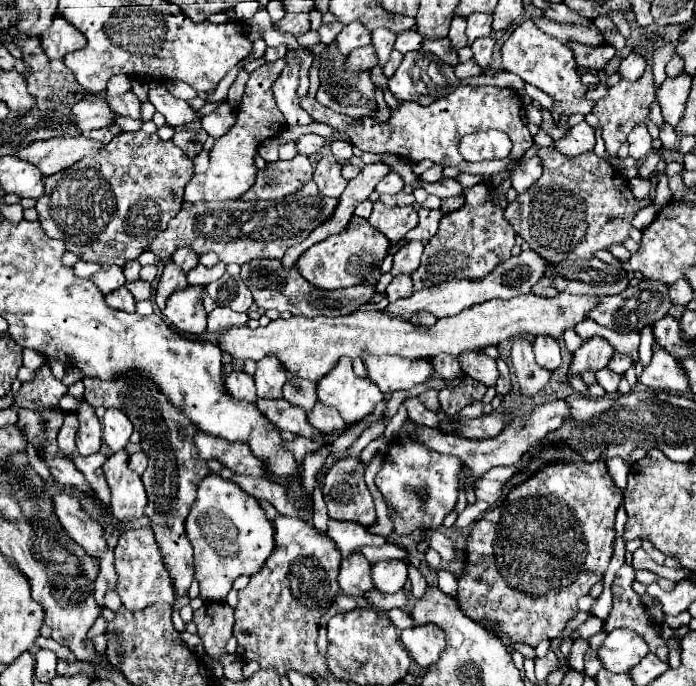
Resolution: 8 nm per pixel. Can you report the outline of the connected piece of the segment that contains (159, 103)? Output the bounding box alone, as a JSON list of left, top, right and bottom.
[149,81,199,127]

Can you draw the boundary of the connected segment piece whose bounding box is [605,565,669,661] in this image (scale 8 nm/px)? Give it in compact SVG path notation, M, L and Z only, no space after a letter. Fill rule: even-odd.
M623 565L617 571L615 583L613 583L613 609L611 609L609 619L605 621L605 631L609 633L617 627L631 627L633 631L645 637L651 653L661 657L661 661L667 661L667 653L669 653L667 643L663 637L657 635L639 595L631 589L633 579L635 575L633 575L631 565Z

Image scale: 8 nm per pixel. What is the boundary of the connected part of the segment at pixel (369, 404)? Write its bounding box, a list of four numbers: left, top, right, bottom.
[317,357,385,423]

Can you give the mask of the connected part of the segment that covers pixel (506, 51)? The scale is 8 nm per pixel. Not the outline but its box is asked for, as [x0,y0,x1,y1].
[503,21,593,121]

